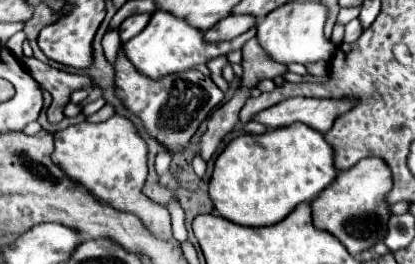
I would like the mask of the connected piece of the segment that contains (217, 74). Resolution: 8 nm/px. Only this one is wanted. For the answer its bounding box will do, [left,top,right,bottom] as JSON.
[207,56,229,91]

